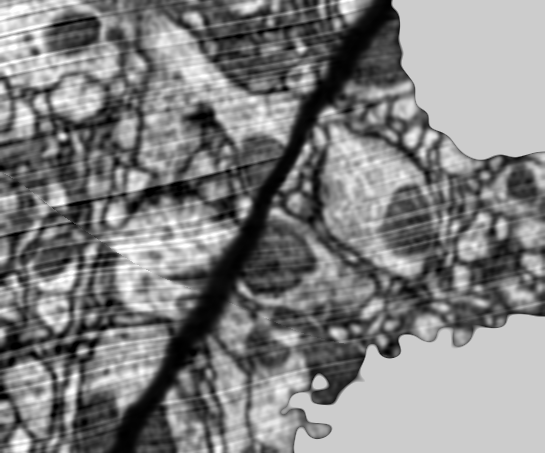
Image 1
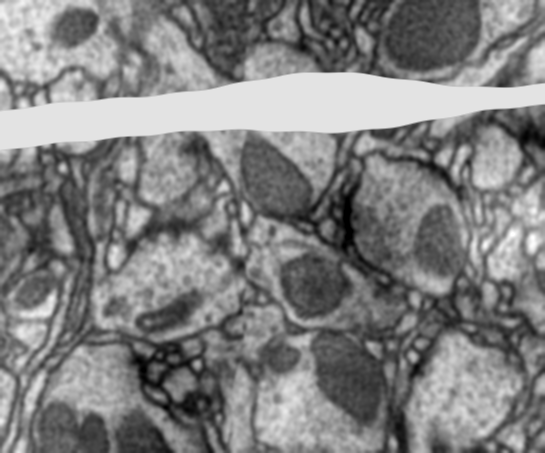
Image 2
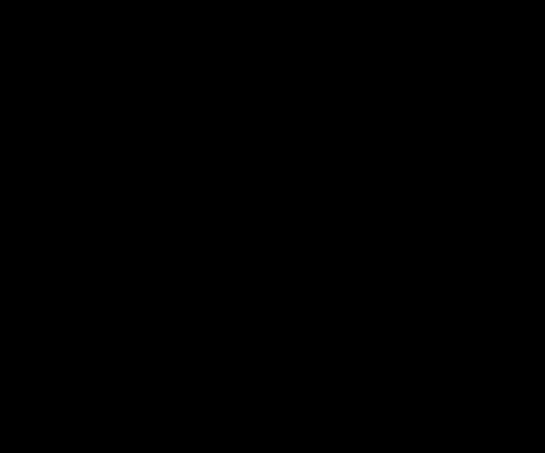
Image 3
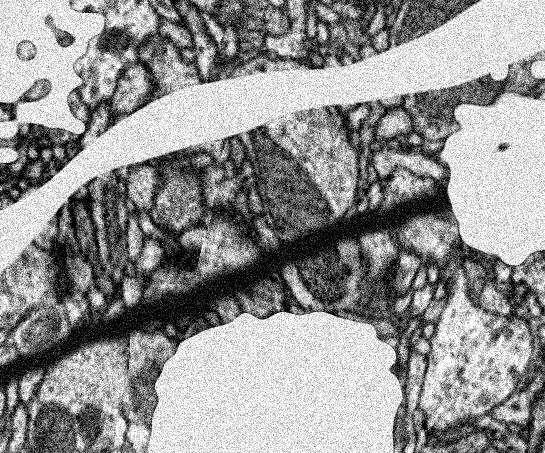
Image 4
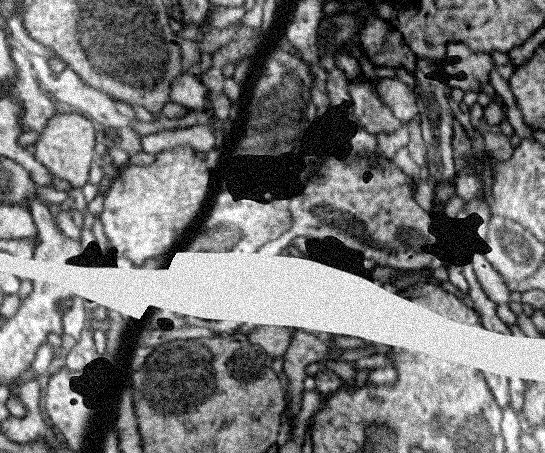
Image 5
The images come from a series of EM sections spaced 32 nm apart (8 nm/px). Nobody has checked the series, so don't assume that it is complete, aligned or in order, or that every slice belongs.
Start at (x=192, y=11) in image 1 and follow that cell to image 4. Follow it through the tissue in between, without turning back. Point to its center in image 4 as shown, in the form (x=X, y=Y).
(x=178, y=33)

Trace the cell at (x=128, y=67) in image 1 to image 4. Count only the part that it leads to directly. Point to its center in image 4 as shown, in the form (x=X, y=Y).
(x=133, y=93)

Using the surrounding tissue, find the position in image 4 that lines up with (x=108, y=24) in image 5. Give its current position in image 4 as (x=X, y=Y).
(x=452, y=2)

